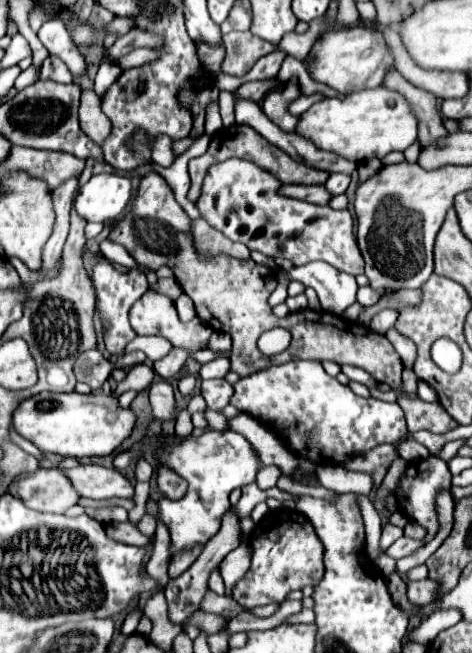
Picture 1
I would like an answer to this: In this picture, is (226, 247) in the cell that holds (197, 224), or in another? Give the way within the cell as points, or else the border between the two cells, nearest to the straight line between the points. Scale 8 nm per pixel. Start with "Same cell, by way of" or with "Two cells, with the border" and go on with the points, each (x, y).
Same cell, by way of (206, 240)

